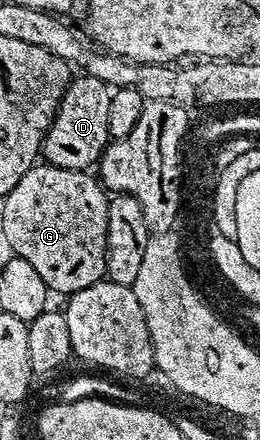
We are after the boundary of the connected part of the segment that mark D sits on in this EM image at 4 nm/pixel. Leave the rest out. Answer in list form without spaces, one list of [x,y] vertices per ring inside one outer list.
[[[77,75],[70,80],[63,99],[59,103],[53,122],[41,144],[40,156],[48,164],[64,169],[84,169],[98,164],[99,158],[109,144],[108,120],[113,94],[103,79]]]

